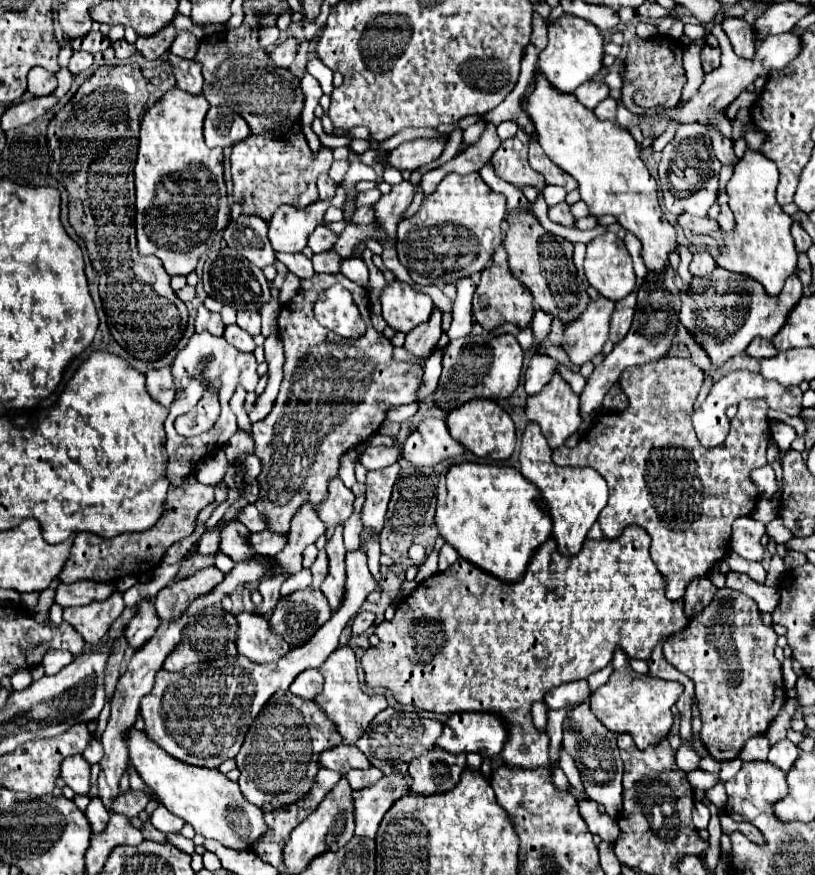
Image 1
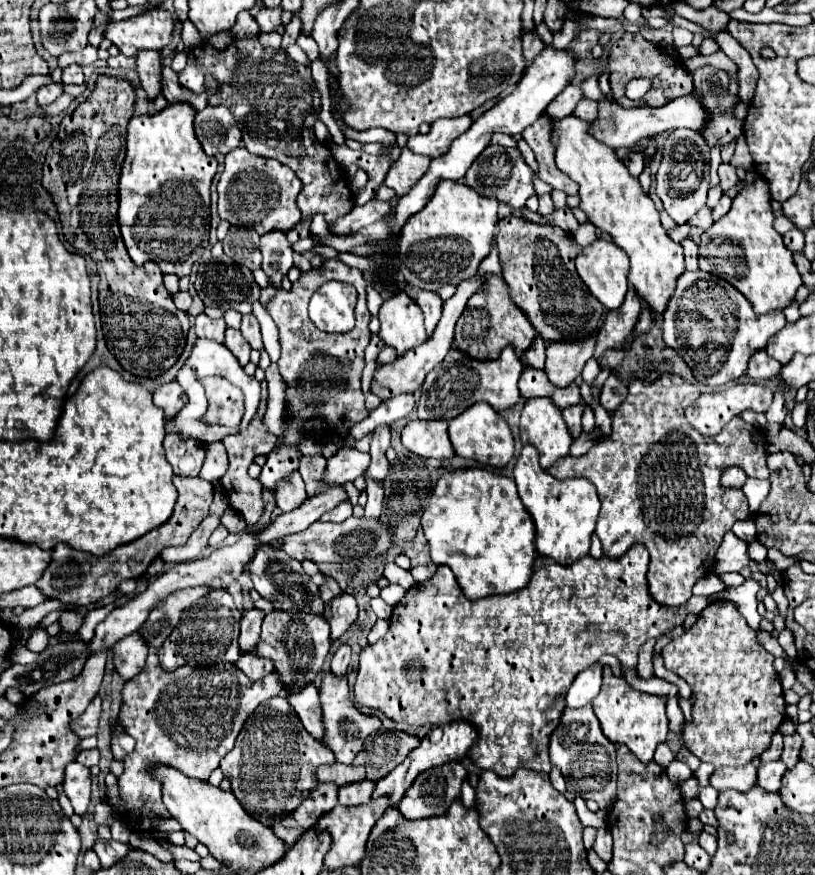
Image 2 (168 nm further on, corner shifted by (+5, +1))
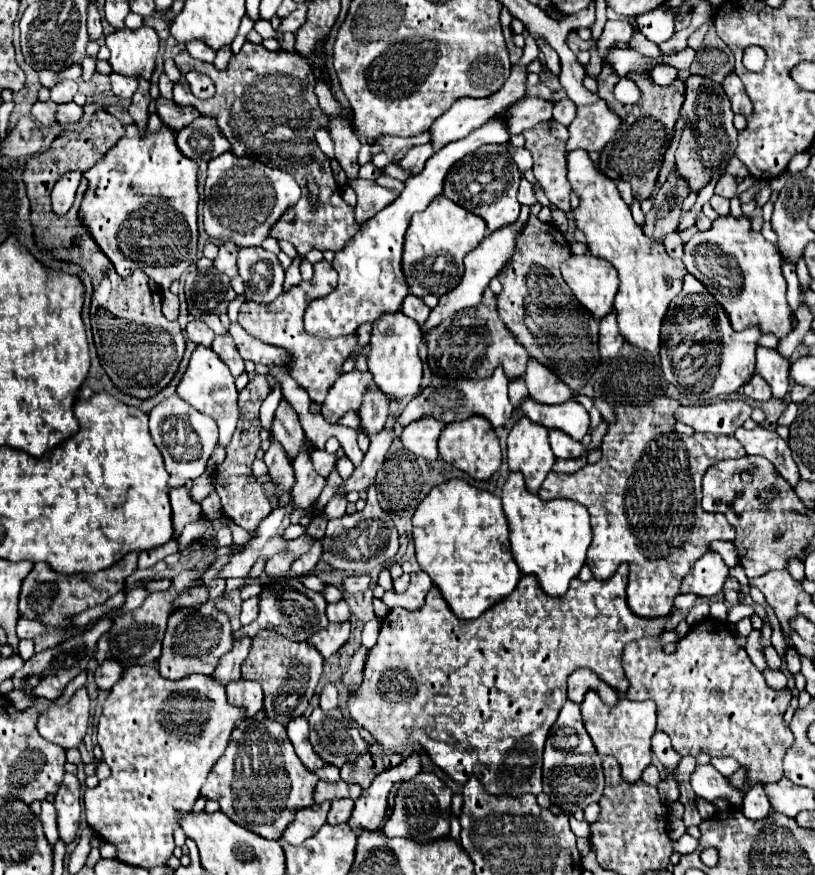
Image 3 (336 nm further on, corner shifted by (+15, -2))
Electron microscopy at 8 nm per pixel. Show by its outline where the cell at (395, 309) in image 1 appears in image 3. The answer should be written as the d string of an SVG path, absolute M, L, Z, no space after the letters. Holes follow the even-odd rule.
M402 312L384 314L374 322L370 352L366 356L368 370L374 376L378 388L396 402L400 402L402 398L418 396L422 390L422 360L420 360L422 342L424 340L422 340L420 326L408 316L404 316Z

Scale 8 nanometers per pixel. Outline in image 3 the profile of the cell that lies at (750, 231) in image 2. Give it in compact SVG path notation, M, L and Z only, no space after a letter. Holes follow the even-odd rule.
M730 214L718 218L708 232L698 232L684 244L682 262L686 270L712 292L724 312L728 312L732 328L744 330L758 326L760 334L774 334L778 340L790 334L792 310L786 300L782 258L774 244L750 230L748 218L736 220Z

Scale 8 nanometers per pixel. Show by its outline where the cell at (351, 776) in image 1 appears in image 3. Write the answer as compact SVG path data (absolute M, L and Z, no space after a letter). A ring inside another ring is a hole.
M342 798L342 800L334 800L332 808L328 812L328 824L342 824L350 818L354 808L354 800L350 798Z

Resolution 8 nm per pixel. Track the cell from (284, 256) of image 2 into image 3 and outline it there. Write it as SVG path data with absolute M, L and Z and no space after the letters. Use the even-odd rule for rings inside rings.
M240 248L238 274L246 282L246 300L256 304L270 304L282 294L284 268L276 254L264 248Z

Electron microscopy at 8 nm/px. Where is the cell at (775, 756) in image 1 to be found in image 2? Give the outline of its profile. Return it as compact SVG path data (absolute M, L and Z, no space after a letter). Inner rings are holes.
M780 759L760 763L758 785L762 785L762 789L766 789L766 791L778 791L780 789L780 779L782 779L784 773L786 773L786 765Z

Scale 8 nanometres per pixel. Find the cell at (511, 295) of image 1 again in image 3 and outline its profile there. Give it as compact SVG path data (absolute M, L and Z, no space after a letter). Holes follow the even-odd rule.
M490 288L484 290L482 302L478 306L458 312L456 316L450 316L442 320L436 328L432 328L432 332L426 332L424 342L428 348L426 364L430 366L434 376L478 380L492 376L492 372L498 366L502 366L508 380L514 380L524 374L528 364L528 354L524 346L520 346L518 340L502 324L496 312L496 296Z

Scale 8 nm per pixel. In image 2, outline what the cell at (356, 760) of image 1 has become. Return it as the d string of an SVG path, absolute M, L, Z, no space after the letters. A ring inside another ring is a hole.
M336 761L334 765L320 765L316 775L318 781L334 781L336 785L346 785L364 779L366 771L362 769L362 765L342 765Z

